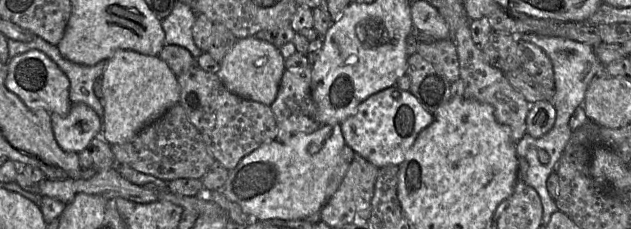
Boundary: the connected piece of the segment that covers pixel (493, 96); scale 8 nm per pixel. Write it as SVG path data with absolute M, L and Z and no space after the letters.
M469 23L452 33L452 40L457 47L460 78L465 83L464 98L491 105L497 122L510 128L512 139L517 144L527 133L526 120L530 104L519 91L512 87L504 72L486 61L482 49L472 39Z

